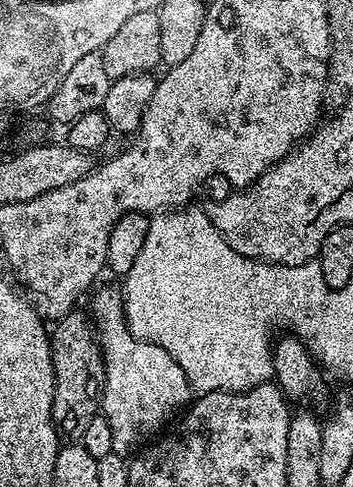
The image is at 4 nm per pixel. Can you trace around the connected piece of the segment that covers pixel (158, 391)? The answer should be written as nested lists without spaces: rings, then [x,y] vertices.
[[[99,285],[88,298],[88,314],[92,319],[98,347],[102,350],[104,364],[100,413],[112,427],[114,453],[126,456],[135,448],[141,447],[149,434],[157,435],[163,429],[161,426],[191,401],[192,391],[188,384],[188,376],[184,376],[184,368],[180,368],[180,364],[176,364],[176,360],[172,360],[172,356],[168,356],[164,348],[132,336],[132,332],[126,327],[123,291],[101,286]]]

